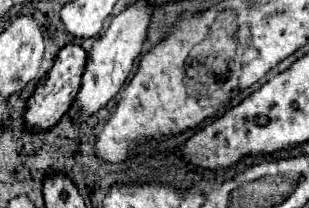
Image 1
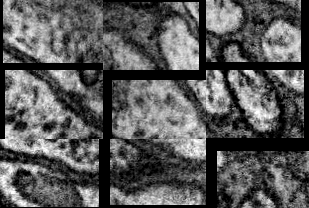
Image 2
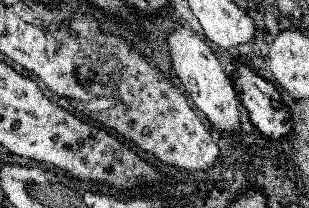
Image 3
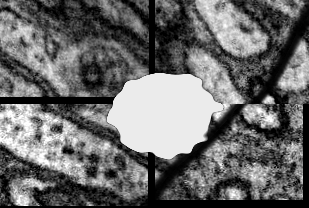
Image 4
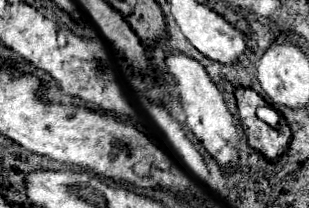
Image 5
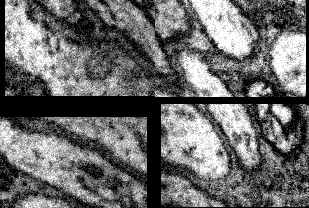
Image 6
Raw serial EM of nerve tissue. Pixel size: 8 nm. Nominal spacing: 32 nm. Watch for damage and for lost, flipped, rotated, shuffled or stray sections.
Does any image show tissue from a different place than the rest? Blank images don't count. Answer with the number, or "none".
none

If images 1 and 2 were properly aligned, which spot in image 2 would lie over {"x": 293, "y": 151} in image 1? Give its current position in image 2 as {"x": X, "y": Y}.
{"x": 9, "y": 151}

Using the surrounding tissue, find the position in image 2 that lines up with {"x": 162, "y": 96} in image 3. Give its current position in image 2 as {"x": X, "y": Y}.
{"x": 169, "y": 105}

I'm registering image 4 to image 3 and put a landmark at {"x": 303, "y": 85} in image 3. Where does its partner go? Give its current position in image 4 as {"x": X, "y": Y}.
{"x": 292, "y": 77}

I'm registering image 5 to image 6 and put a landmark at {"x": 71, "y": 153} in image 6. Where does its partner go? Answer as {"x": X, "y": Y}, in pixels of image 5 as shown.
{"x": 101, "y": 130}

